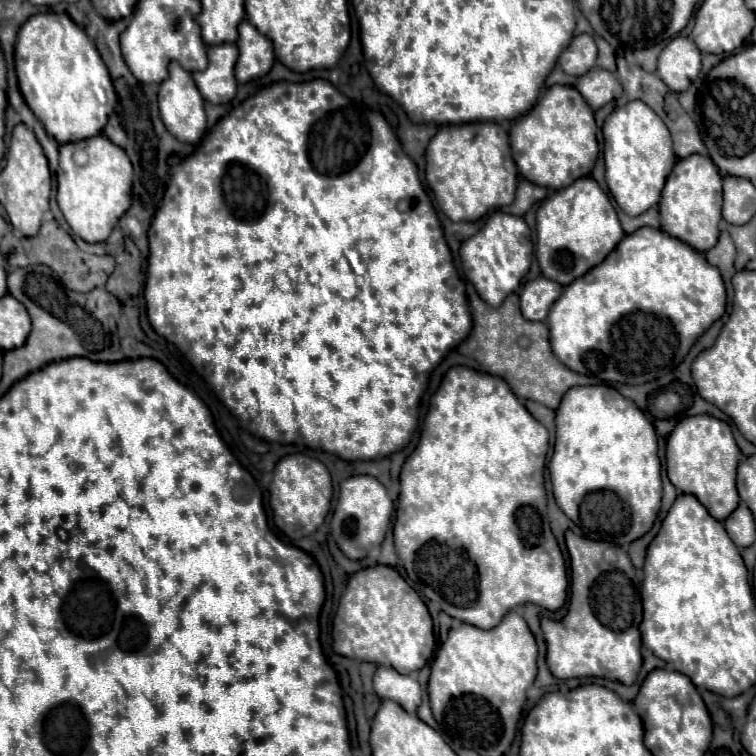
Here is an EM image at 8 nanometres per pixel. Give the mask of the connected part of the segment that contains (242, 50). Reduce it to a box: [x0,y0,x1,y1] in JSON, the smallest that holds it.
[235,20,273,84]

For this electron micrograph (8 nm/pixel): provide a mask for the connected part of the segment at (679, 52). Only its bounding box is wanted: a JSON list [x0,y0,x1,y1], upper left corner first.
[657,38,701,92]

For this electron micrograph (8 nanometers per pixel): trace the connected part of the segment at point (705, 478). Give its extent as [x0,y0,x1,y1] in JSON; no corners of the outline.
[667,416,739,520]

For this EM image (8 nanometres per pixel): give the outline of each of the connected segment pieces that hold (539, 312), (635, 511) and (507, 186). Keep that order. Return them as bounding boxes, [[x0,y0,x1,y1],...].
[[521,276,563,320],[549,386,661,546],[425,122,519,222]]

